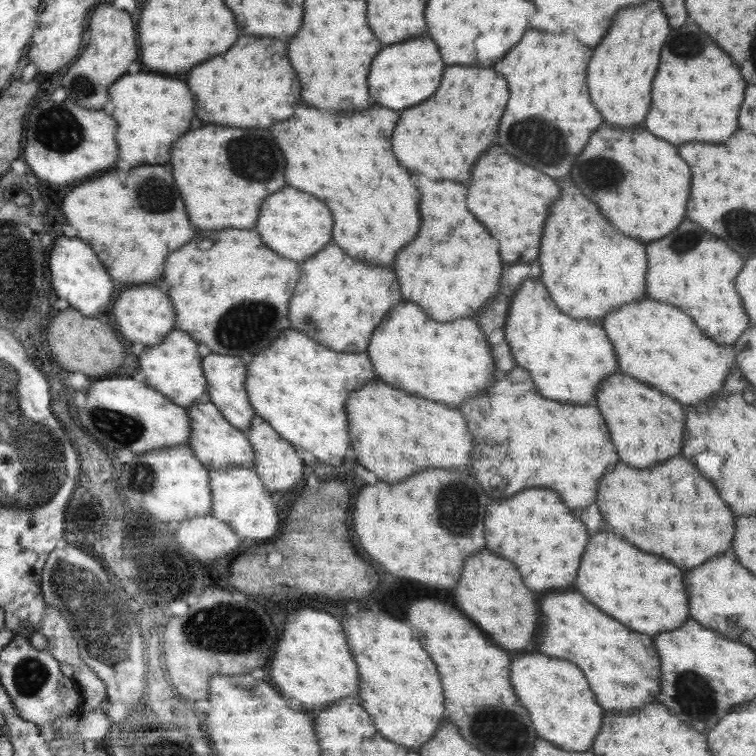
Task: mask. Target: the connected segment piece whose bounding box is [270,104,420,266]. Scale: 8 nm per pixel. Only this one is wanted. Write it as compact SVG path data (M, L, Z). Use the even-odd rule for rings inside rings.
M298 104L298 112L290 120L282 120L278 126L274 124L270 128L274 140L278 136L278 148L286 152L286 180L290 180L290 186L302 188L304 192L310 192L312 196L318 196L318 200L328 202L342 202L348 204L348 210L340 210L340 204L330 204L334 208L334 242L346 248L350 256L358 256L358 260L370 260L370 264L382 264L392 266L392 260L396 252L406 246L418 232L420 226L420 214L418 214L418 190L412 184L412 178L408 176L406 168L400 166L392 152L392 132L398 122L398 112L382 108L382 106L370 106L364 112L354 114L336 114L334 120L330 116L324 116L324 128L318 122L310 118L306 120L306 114L310 114L314 108Z

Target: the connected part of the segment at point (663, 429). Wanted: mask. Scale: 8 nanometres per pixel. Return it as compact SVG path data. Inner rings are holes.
M616 372L614 376L602 380L596 404L598 408L602 408L602 416L606 416L610 432L614 432L614 444L618 444L618 456L622 456L626 464L634 464L634 468L648 468L652 464L664 462L664 458L668 460L682 452L684 416L686 416L684 408L680 402L672 400L660 390Z

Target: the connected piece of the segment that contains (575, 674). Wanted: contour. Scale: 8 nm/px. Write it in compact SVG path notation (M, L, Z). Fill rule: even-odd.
M538 652L514 654L510 676L514 676L514 688L518 688L518 700L530 708L530 716L534 716L534 724L538 724L540 738L554 740L564 752L592 750L590 744L602 726L602 708L596 704L594 694L576 664Z

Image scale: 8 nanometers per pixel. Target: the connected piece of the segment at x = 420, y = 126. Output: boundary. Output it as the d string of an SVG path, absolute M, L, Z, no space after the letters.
M446 66L442 88L438 88L426 104L412 106L402 114L402 124L398 124L398 132L394 132L394 152L398 152L398 160L410 170L434 176L434 180L466 182L476 158L496 138L508 94L506 80L490 68Z

